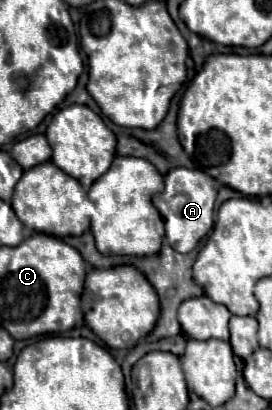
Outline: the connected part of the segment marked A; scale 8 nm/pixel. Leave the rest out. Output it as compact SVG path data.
M178 167L165 176L163 192L153 196L153 206L165 220L165 238L177 252L191 252L203 236L207 236L213 228L213 208L217 198L217 182L201 172Z

